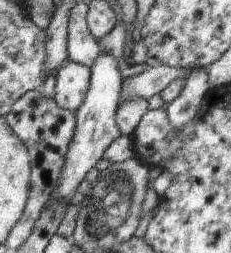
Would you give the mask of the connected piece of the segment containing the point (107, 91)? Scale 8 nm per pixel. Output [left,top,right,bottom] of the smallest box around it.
[50,53,126,204]

